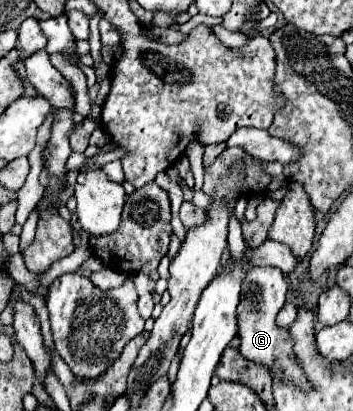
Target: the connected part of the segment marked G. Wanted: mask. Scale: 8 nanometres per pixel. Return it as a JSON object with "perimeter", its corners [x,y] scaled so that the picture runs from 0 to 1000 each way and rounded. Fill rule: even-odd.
{"perimeter":[[[717,647],[700,657],[694,681],[683,691],[683,720],[671,745],[671,818],[683,822],[677,856],[694,876],[762,895],[768,920],[790,920],[807,934],[836,934],[858,954],[881,954],[881,929],[858,910],[853,891],[836,881],[830,827],[813,798],[790,798],[779,788],[790,754],[807,745],[807,715],[813,715],[813,686],[802,662],[790,662],[790,652]]]}

